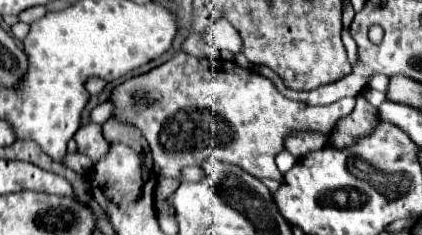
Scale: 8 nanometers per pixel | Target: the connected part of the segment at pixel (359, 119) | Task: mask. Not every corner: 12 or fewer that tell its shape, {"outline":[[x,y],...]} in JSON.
{"outline":[[361,94],[333,132],[335,148],[353,146],[375,130],[377,108]]}

